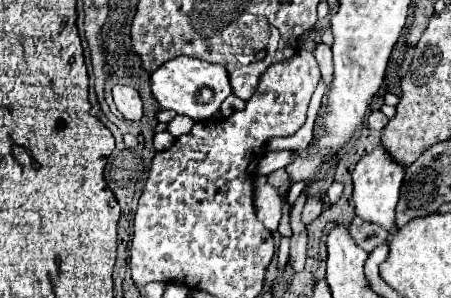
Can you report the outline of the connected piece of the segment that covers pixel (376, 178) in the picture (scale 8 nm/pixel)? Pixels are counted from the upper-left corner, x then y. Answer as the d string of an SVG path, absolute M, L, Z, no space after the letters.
M378 145L374 151L366 153L358 161L358 165L354 167L354 173L352 173L352 179L354 179L352 201L354 201L356 215L362 217L362 219L368 219L372 223L382 225L388 233L394 233L396 231L396 227L394 227L394 209L396 209L396 203L398 203L404 171L406 169L398 161L394 161L392 155L382 145Z

